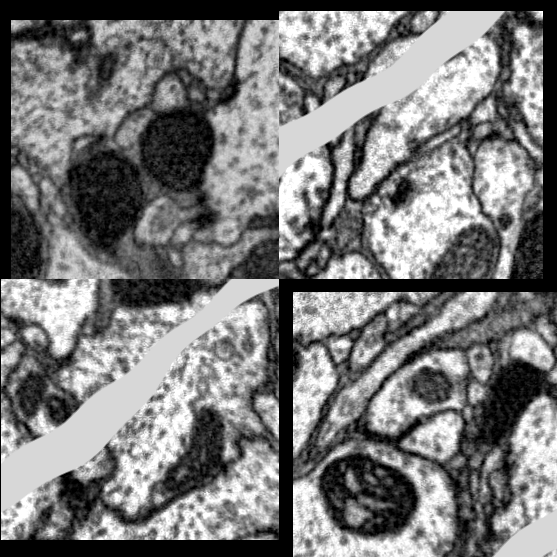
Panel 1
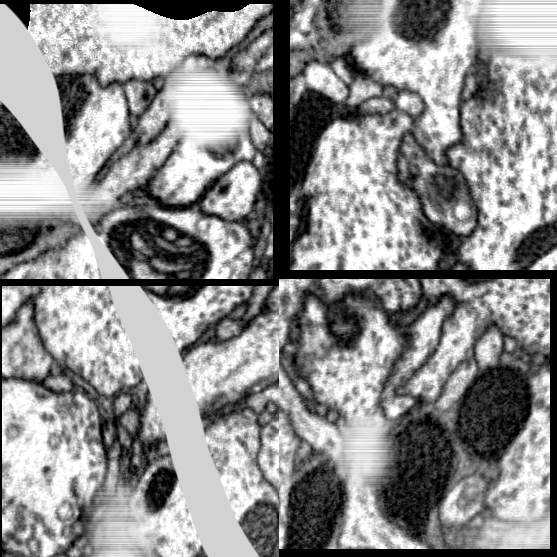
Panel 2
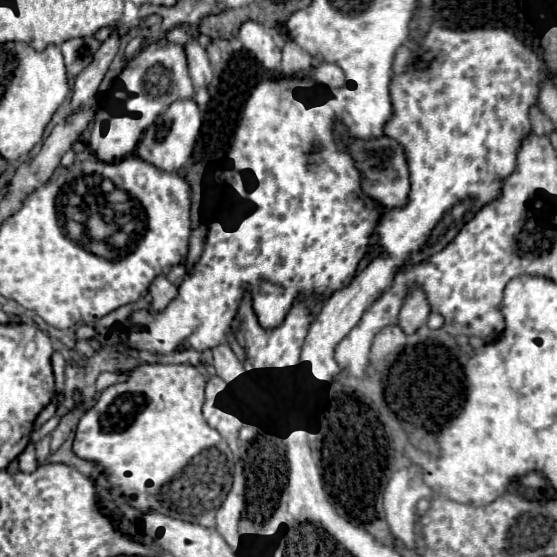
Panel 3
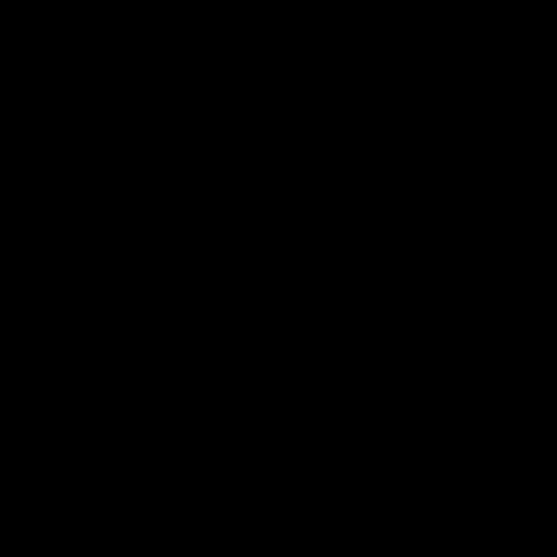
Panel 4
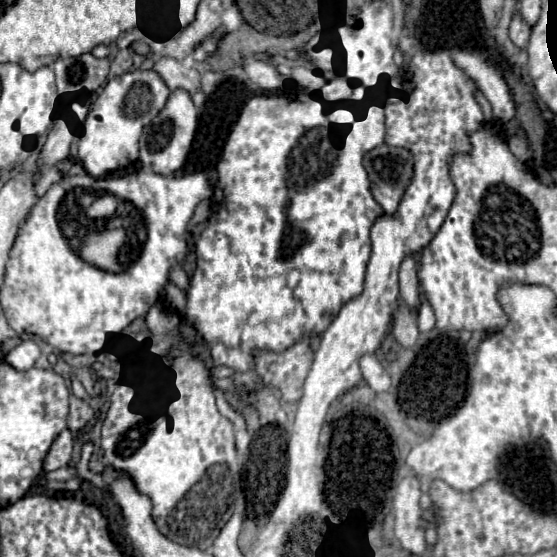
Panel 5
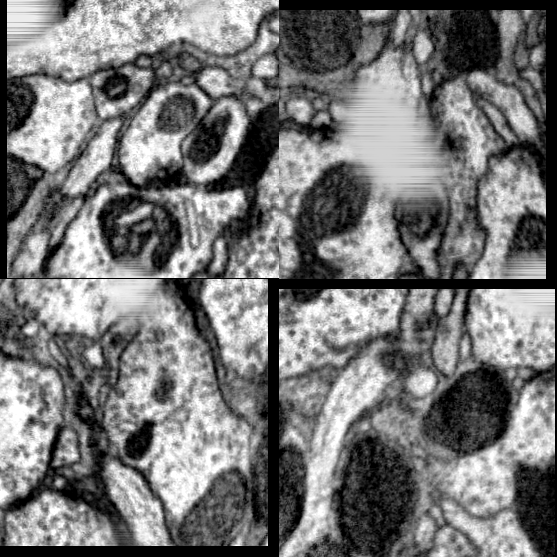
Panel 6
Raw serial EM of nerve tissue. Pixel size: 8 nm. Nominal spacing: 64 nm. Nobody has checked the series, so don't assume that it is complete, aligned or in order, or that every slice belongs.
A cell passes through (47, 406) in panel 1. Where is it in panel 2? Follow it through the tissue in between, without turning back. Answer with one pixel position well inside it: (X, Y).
(438, 186)

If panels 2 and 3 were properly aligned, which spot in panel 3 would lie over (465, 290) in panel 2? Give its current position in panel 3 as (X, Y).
(401, 262)

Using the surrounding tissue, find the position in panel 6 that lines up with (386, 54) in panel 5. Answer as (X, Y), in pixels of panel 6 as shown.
(413, 83)

